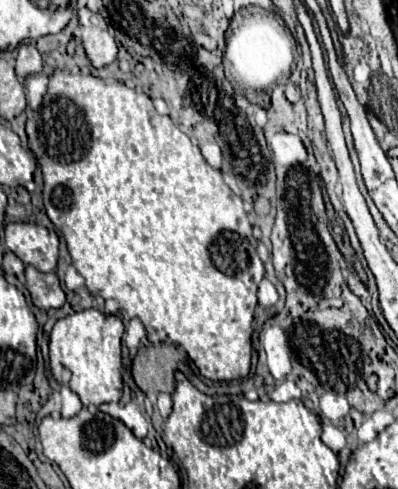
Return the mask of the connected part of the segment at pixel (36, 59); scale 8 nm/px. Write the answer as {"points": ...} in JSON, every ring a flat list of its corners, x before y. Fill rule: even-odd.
{"points":[[20,44,16,56,16,76,22,80,30,74,42,72,42,56,34,48,34,44]]}

